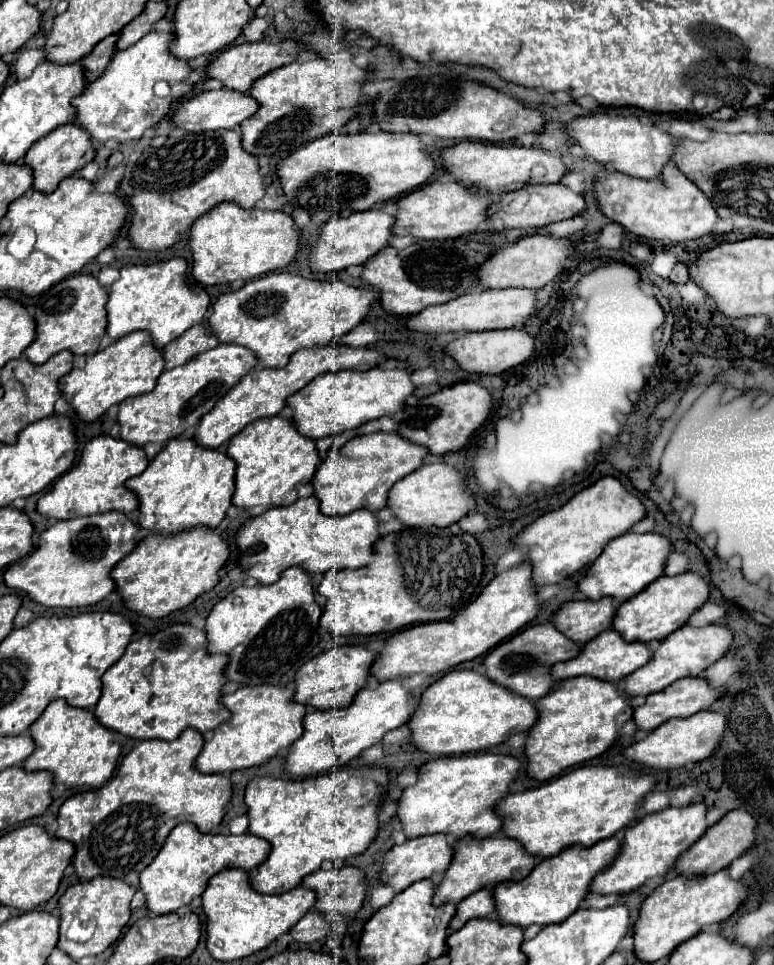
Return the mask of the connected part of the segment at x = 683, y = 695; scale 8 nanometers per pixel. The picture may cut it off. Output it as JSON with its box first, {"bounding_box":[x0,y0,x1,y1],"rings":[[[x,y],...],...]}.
{"bounding_box":[633,678,723,732],"rings":[[[681,678],[673,682],[669,688],[663,688],[661,692],[653,692],[647,696],[647,702],[633,712],[633,722],[637,724],[637,730],[641,732],[651,732],[657,726],[665,724],[671,718],[689,718],[697,714],[703,708],[709,708],[723,692],[721,690],[711,690],[709,684],[703,678]]]}

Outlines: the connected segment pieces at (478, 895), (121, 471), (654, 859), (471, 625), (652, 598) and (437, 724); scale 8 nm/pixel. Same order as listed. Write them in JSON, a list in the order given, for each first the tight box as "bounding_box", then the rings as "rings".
[{"bounding_box":[449,888,495,932],"rings":[[[483,888],[481,892],[475,892],[473,896],[467,896],[465,900],[459,902],[453,920],[449,922],[449,932],[463,928],[465,922],[469,922],[473,918],[487,918],[493,912],[495,912],[495,902],[493,902],[491,890]]]},{"bounding_box":[37,436,147,520],"rings":[[[97,436],[85,444],[79,462],[73,464],[69,472],[61,474],[53,488],[39,498],[37,512],[49,520],[67,520],[73,516],[103,514],[111,510],[131,514],[137,510],[137,498],[125,488],[125,480],[139,476],[145,468],[147,458],[143,448],[127,444],[119,438]]]},{"bounding_box":[589,804,707,894],"rings":[[[689,804],[683,808],[669,806],[661,812],[647,814],[633,826],[625,830],[625,838],[621,842],[621,852],[613,864],[605,872],[599,872],[593,878],[593,886],[589,886],[591,894],[625,894],[637,890],[641,884],[645,884],[649,878],[665,876],[675,860],[691,846],[695,844],[703,832],[707,830],[705,822],[707,808],[703,804]]]},{"bounding_box":[369,562,539,682],"rings":[[[521,562],[517,568],[509,568],[503,574],[495,576],[469,604],[469,608],[461,610],[451,620],[443,622],[425,622],[411,628],[405,628],[401,632],[395,632],[385,640],[383,650],[377,654],[369,674],[375,676],[379,682],[395,680],[395,678],[407,678],[411,674],[437,674],[445,672],[459,662],[473,660],[491,648],[495,648],[499,642],[513,636],[517,630],[521,630],[527,622],[531,622],[539,612],[539,600],[535,594],[535,584],[531,582],[531,566]]]},{"bounding_box":[613,572,709,640],"rings":[[[683,572],[671,578],[661,576],[659,580],[653,580],[653,584],[649,584],[643,592],[639,592],[637,596],[633,596],[617,608],[617,618],[613,618],[613,630],[621,632],[625,640],[663,640],[677,628],[681,628],[707,598],[709,588],[705,580],[693,572]]]},{"bounding_box":[409,670,537,756],"rings":[[[451,670],[437,682],[433,682],[423,694],[417,712],[413,712],[413,720],[409,720],[411,730],[411,744],[427,754],[433,756],[461,756],[467,752],[487,750],[505,742],[511,734],[527,732],[537,722],[537,708],[533,700],[527,700],[495,682],[489,682],[487,676],[471,670]]]}]

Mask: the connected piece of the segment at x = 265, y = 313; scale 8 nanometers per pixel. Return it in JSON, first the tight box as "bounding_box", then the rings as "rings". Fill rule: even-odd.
{"bounding_box":[209,272,379,368],"rings":[[[271,272],[257,280],[247,282],[241,290],[221,294],[215,300],[215,304],[211,306],[209,326],[211,326],[213,336],[221,344],[239,344],[239,346],[249,348],[255,354],[259,366],[283,368],[289,362],[293,352],[297,352],[301,348],[327,346],[333,338],[345,336],[351,328],[355,328],[365,318],[365,314],[375,298],[379,298],[379,292],[345,286],[343,282],[319,282],[319,280],[307,280],[297,274]]]}

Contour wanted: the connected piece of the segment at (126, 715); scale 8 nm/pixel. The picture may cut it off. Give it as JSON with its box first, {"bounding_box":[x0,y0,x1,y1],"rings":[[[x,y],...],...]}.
{"bounding_box":[93,624,229,740],"rings":[[[173,624],[157,634],[147,634],[139,640],[133,640],[125,648],[125,654],[101,676],[103,692],[93,714],[101,726],[137,740],[175,740],[185,728],[195,728],[197,732],[205,734],[229,720],[229,712],[219,702],[221,686],[227,682],[223,676],[225,662],[227,656],[207,654],[205,632],[193,628],[191,624]]]}

